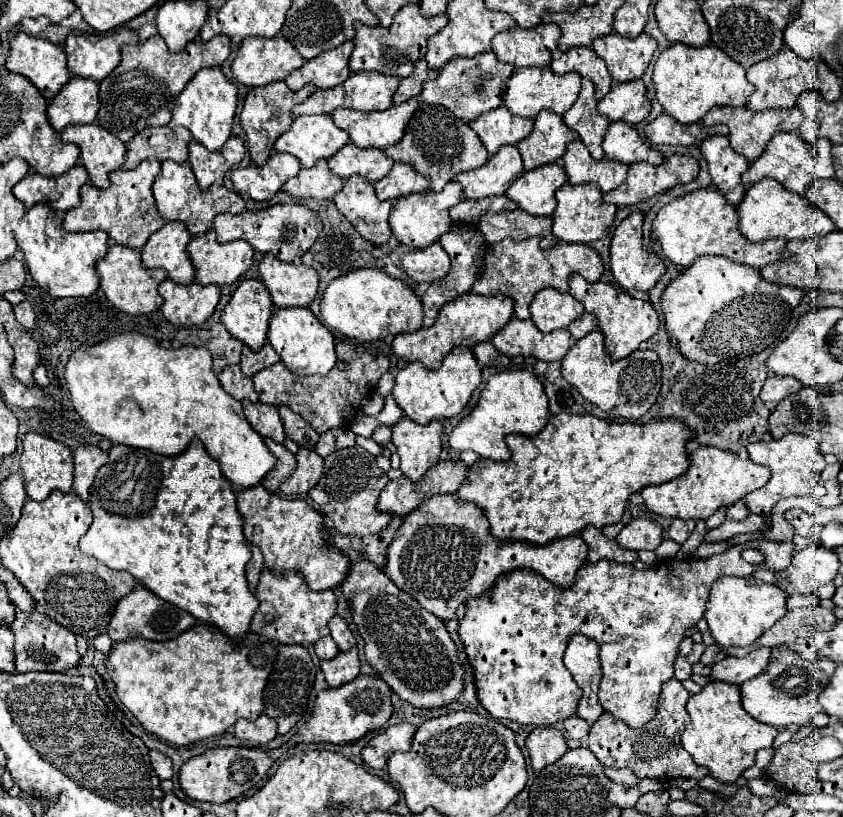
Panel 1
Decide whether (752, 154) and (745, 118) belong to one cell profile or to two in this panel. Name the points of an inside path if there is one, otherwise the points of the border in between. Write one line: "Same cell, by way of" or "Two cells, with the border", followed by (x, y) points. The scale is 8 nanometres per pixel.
Same cell, by way of (747, 147)

